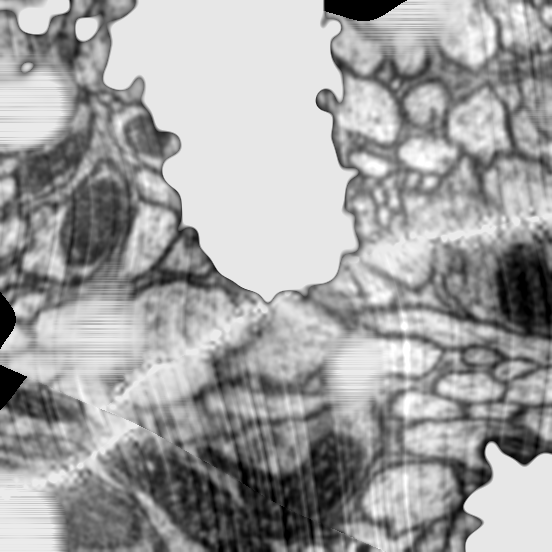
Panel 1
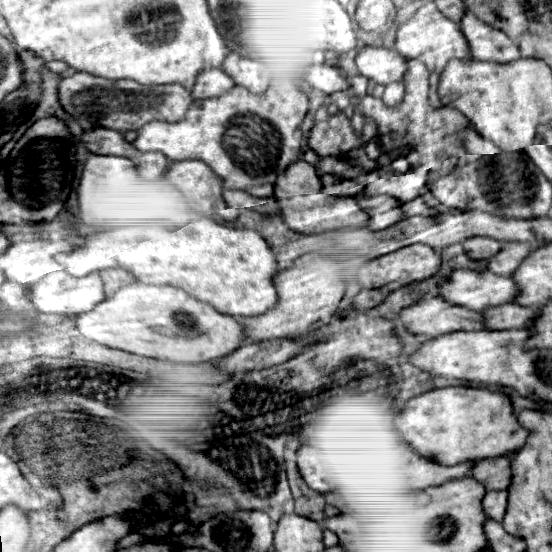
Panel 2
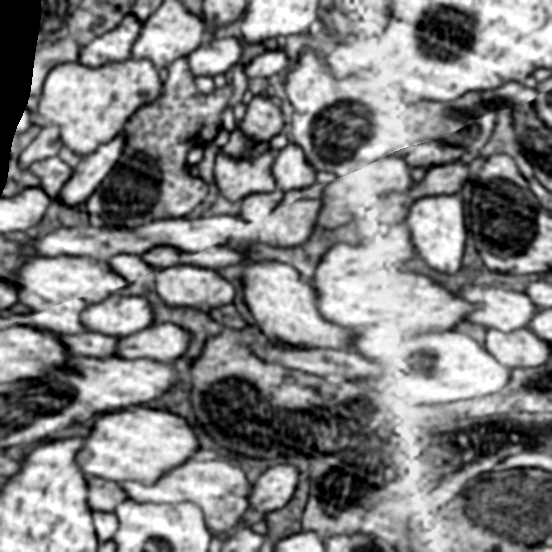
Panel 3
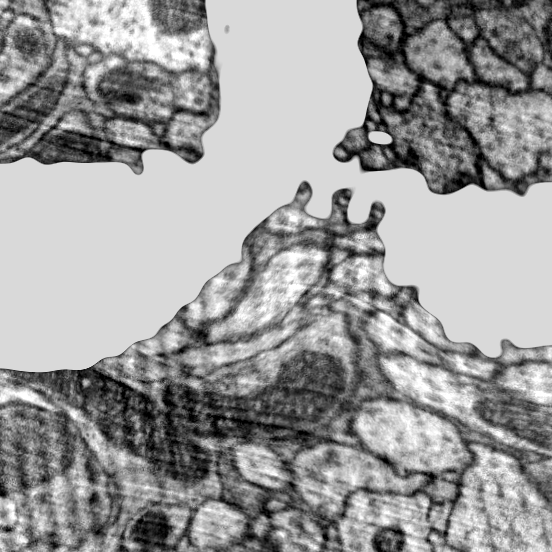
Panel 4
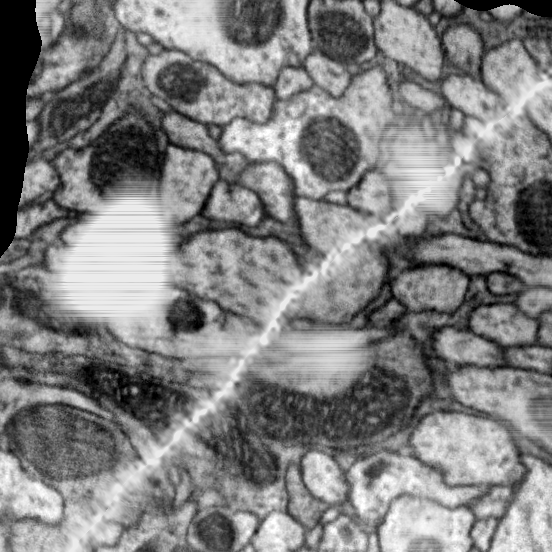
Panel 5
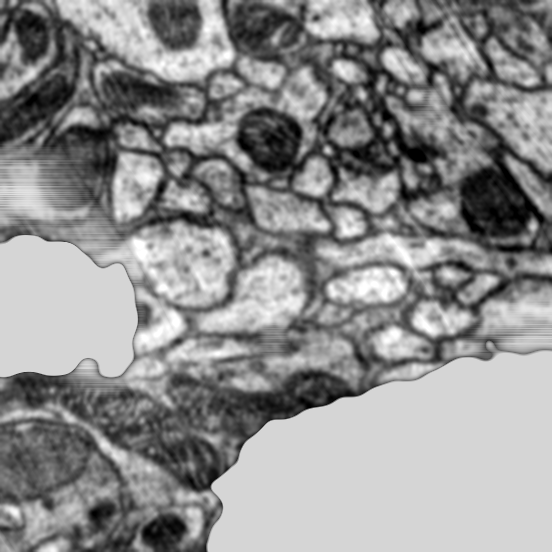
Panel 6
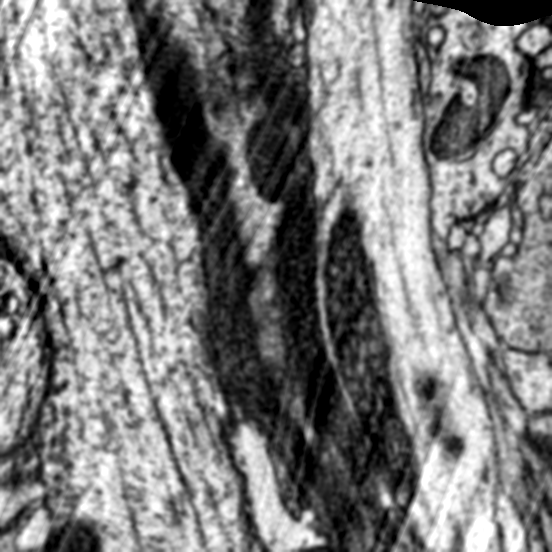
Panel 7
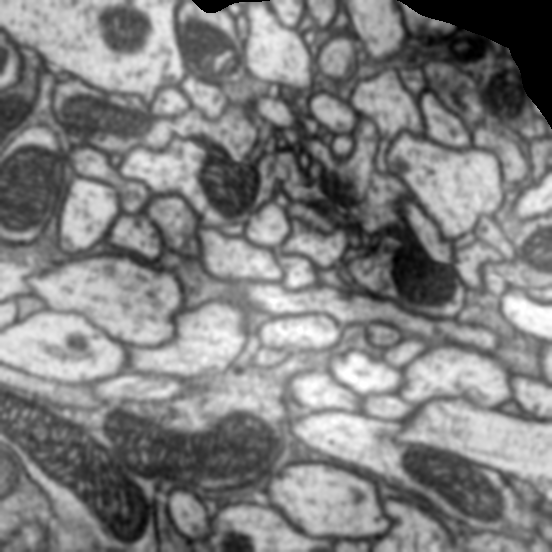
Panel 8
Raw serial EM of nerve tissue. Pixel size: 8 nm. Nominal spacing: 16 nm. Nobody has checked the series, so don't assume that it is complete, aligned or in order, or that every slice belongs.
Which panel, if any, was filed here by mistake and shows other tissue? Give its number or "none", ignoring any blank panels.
7

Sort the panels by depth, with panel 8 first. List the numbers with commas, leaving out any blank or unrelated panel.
8, 2, 6, 3, 4, 1, 5

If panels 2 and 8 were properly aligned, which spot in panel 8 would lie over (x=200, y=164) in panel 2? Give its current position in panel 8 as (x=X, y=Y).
(x=179, y=200)

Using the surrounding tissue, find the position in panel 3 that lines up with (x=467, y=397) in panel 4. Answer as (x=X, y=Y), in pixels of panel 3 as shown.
(x=86, y=382)

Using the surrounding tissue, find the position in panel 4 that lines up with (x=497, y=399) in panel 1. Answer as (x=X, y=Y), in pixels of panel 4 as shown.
(x=473, y=354)

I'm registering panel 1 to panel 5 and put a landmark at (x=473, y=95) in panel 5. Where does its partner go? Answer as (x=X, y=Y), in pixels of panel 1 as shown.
(x=433, y=153)

